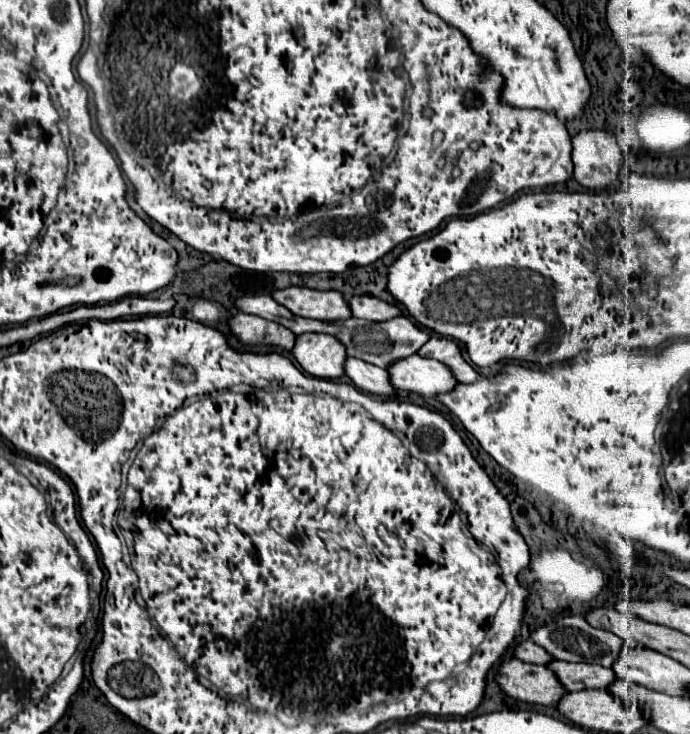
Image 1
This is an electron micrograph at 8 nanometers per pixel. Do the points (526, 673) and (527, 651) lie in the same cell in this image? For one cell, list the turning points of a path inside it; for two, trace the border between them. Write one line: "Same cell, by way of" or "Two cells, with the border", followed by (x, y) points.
Two cells, with the border (515, 658), (518, 658), (520, 661), (526, 663), (547, 665)

